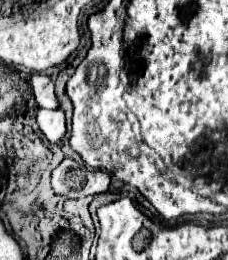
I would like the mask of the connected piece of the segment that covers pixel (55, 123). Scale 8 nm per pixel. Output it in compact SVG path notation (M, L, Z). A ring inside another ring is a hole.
M39 108L35 120L37 120L39 130L47 136L49 142L57 144L65 136L65 114L61 108L57 108L57 110Z

